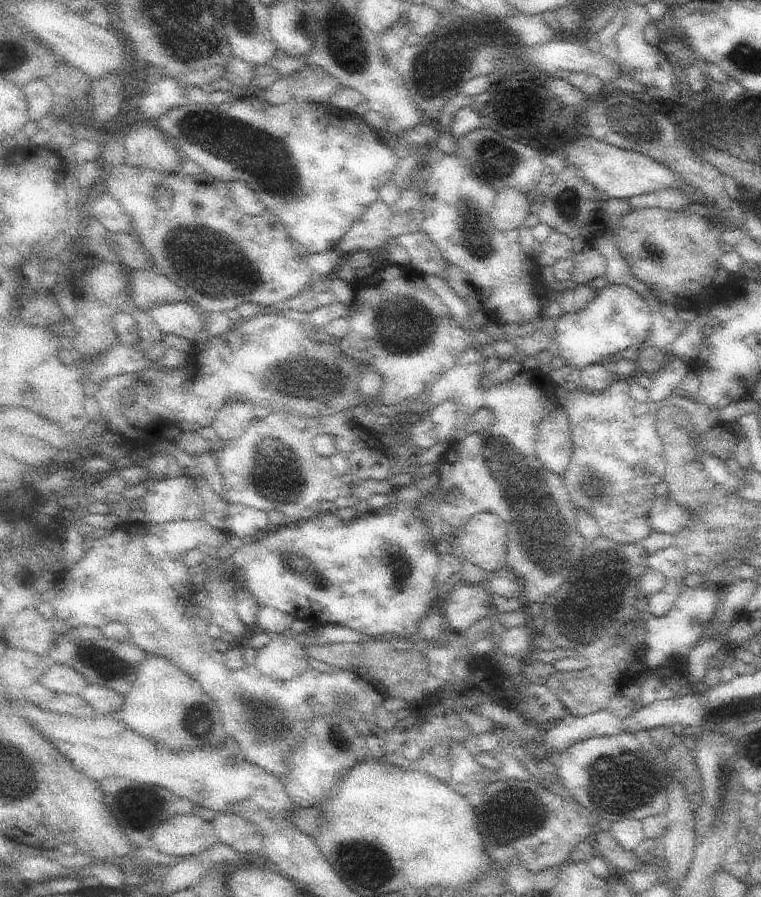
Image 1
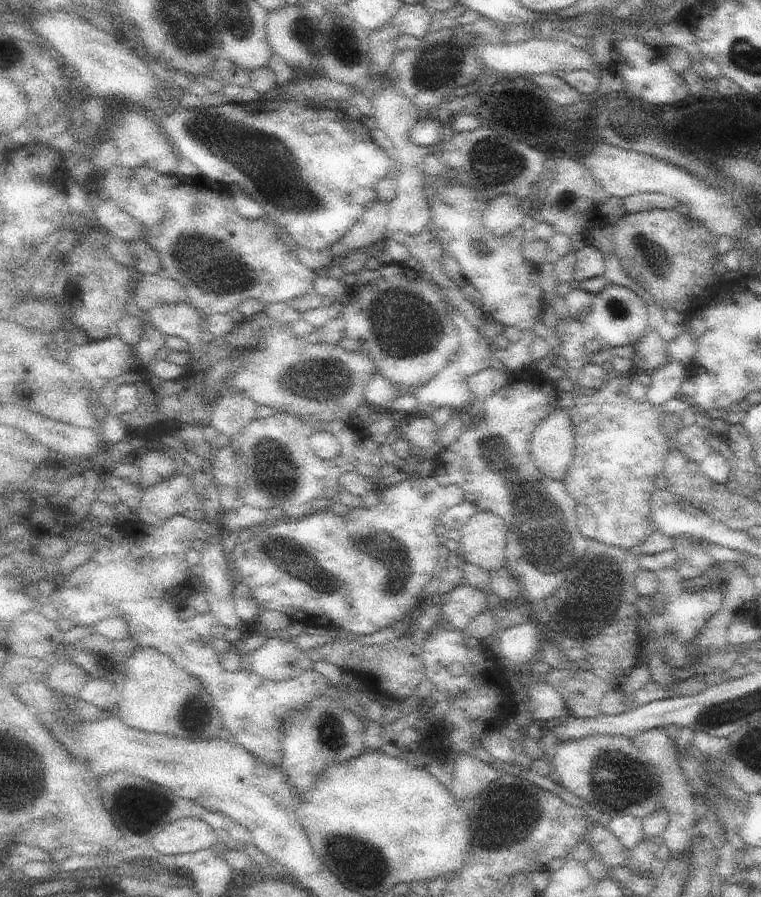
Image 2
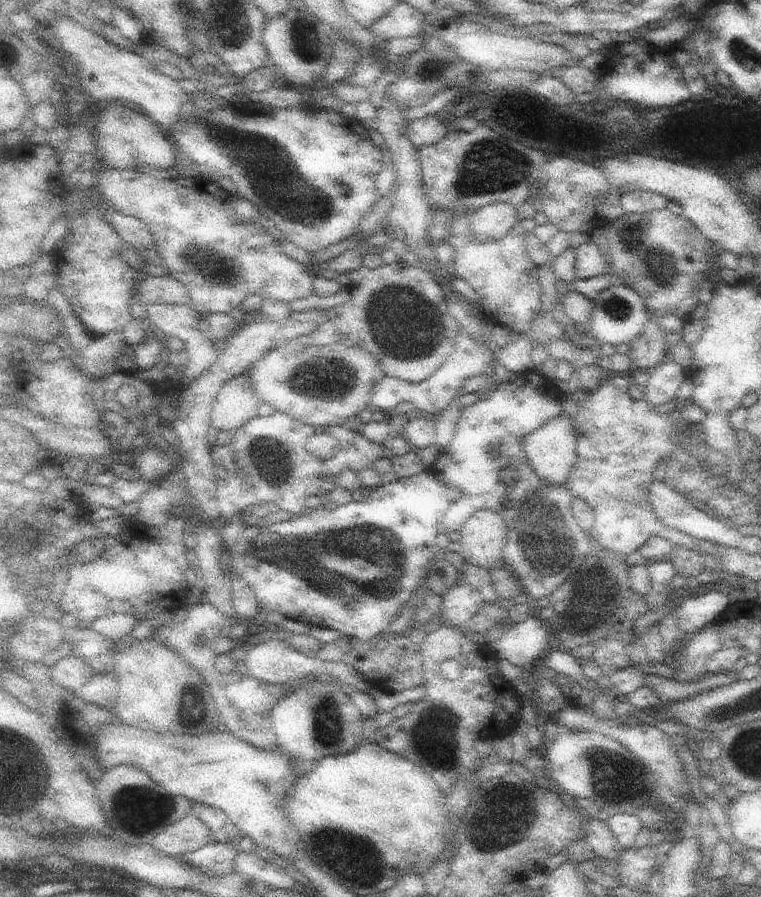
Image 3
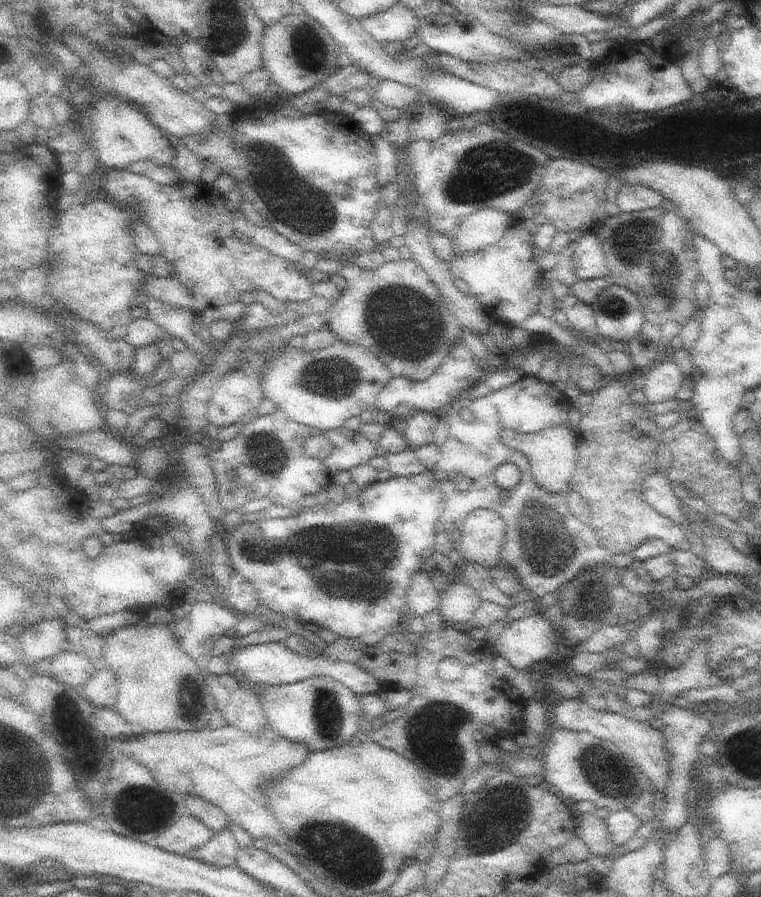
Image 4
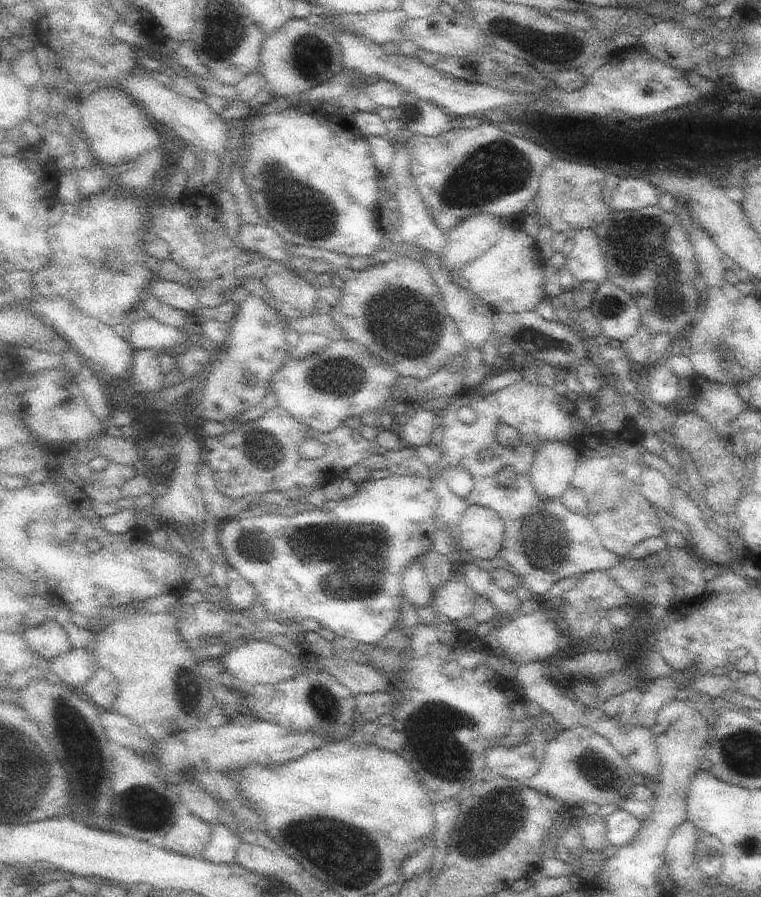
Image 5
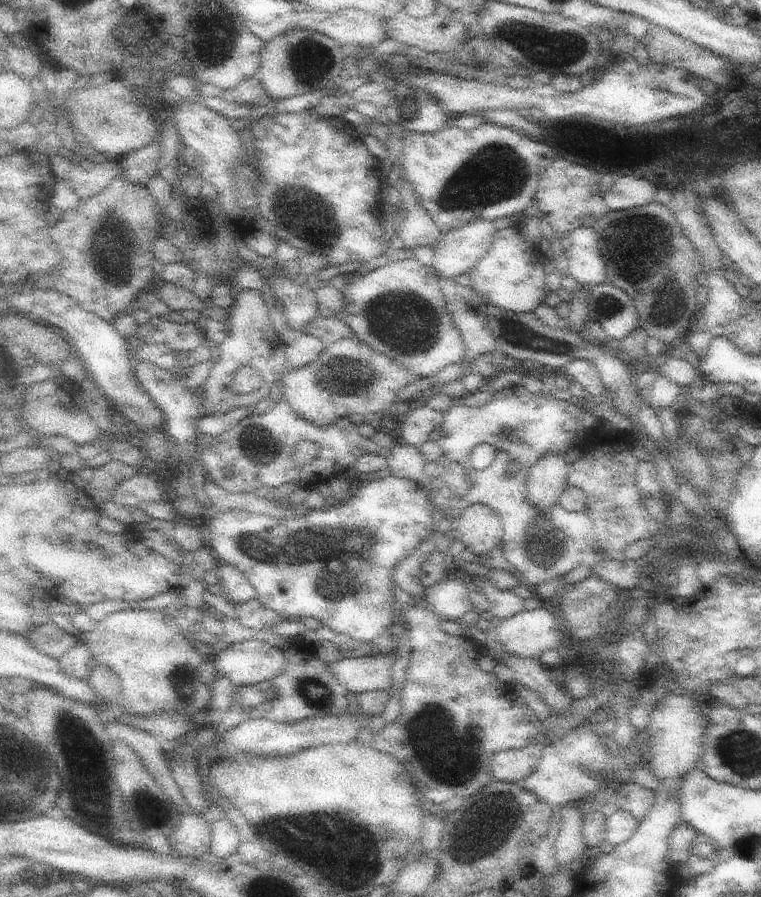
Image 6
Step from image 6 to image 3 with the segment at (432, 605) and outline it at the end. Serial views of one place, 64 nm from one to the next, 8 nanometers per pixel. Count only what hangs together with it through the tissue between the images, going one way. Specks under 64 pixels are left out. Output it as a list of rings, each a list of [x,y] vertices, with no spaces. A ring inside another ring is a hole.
[[[458,582],[443,597],[443,620],[452,626],[464,626],[488,604],[481,592],[469,584]]]

